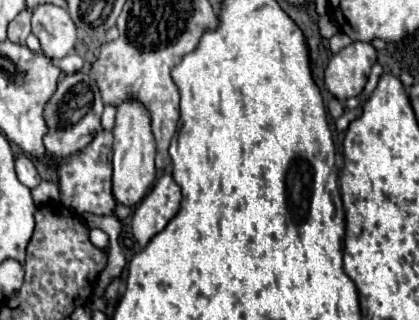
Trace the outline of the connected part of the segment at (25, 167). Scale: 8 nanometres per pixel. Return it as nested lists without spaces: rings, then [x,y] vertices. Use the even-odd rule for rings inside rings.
[[[24,154],[16,158],[16,174],[18,174],[18,180],[20,180],[24,186],[28,186],[30,190],[40,184],[40,176],[38,176],[32,160],[30,160],[28,156],[24,156]]]

